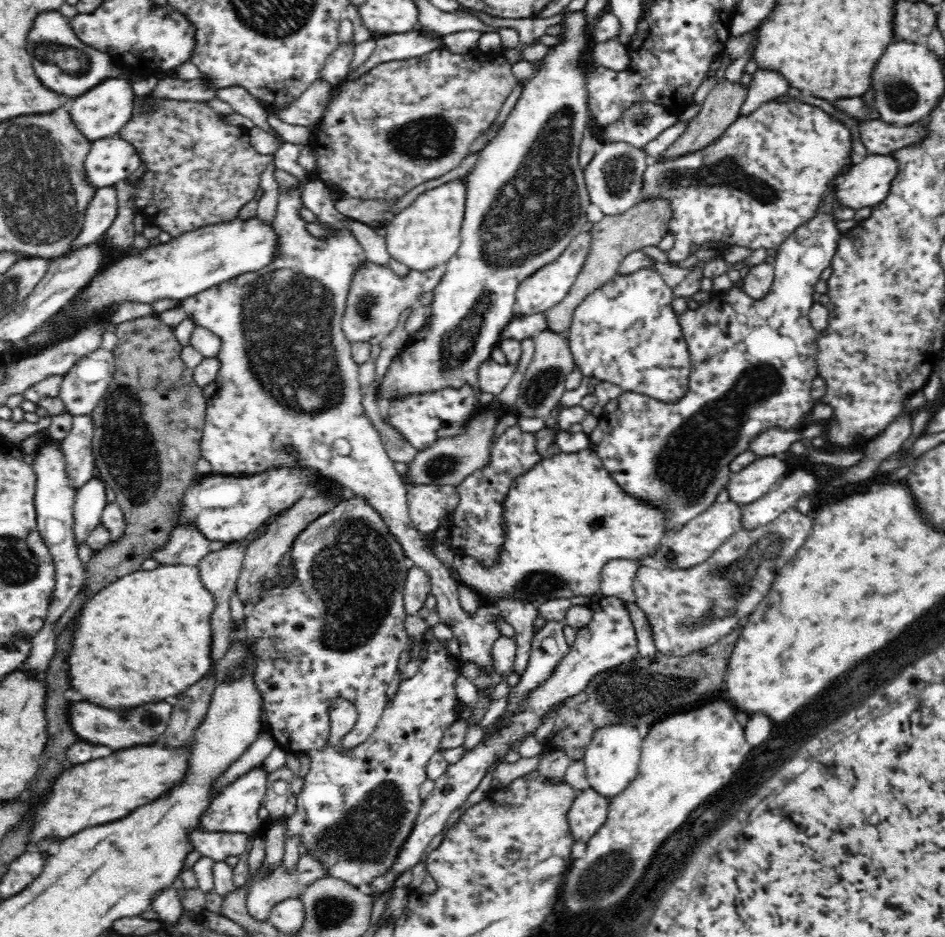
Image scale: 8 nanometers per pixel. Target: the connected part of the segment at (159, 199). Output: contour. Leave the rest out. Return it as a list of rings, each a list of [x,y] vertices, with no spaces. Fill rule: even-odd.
[[[136,96],[132,118],[122,127],[119,135],[135,146],[145,171],[139,183],[135,185],[126,181],[118,181],[115,184],[119,200],[117,217],[100,240],[111,254],[108,265],[112,264],[116,257],[132,249],[136,235],[132,220],[138,214],[144,214],[151,223],[173,238],[208,225],[230,222],[236,219],[240,208],[257,196],[261,174],[268,165],[274,165],[274,155],[260,154],[252,146],[248,129],[229,126],[221,115],[214,112],[205,102],[155,97],[157,109],[153,113],[144,113],[144,109],[137,102],[140,102],[140,96]]]

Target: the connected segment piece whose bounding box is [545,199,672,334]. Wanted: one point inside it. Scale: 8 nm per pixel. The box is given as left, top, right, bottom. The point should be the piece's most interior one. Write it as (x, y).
(644, 225)

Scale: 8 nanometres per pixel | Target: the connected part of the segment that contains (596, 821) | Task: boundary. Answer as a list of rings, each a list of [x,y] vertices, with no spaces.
[[[592,787],[578,791],[567,814],[572,836],[578,842],[588,842],[606,822],[610,799]]]

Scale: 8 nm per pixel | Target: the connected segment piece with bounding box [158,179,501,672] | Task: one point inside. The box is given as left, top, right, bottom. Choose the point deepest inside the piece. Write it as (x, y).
(288, 378)

